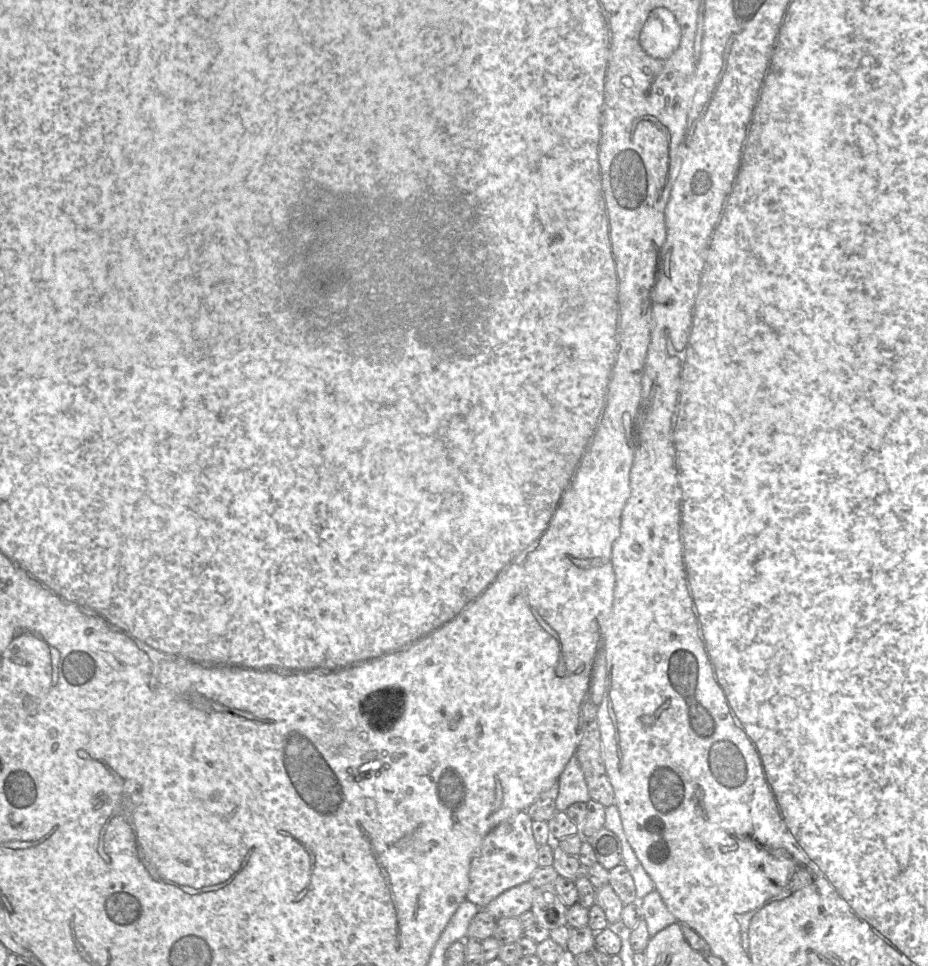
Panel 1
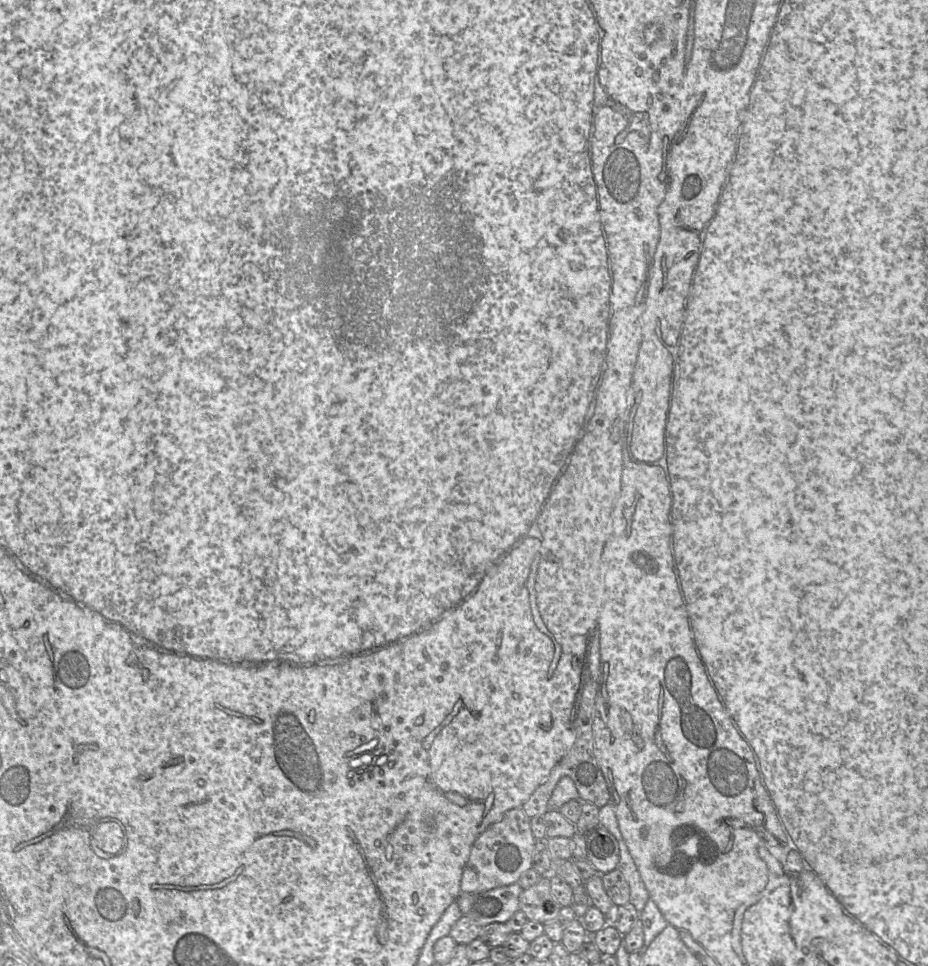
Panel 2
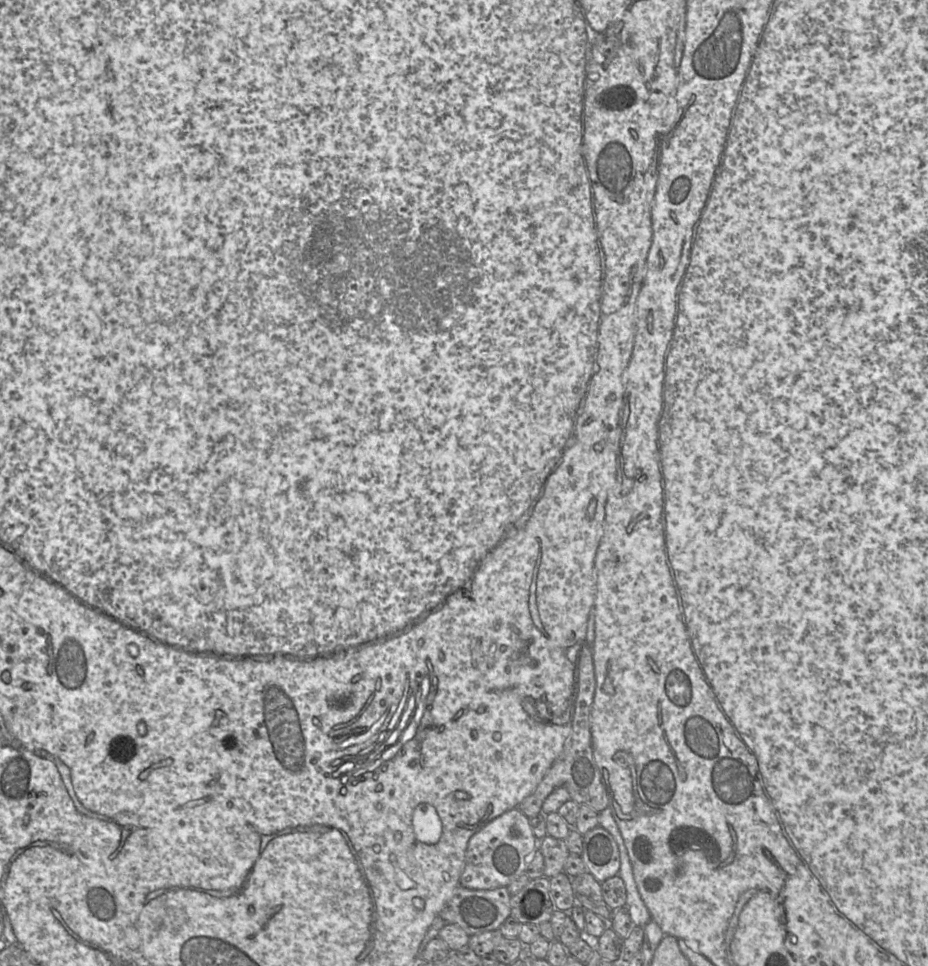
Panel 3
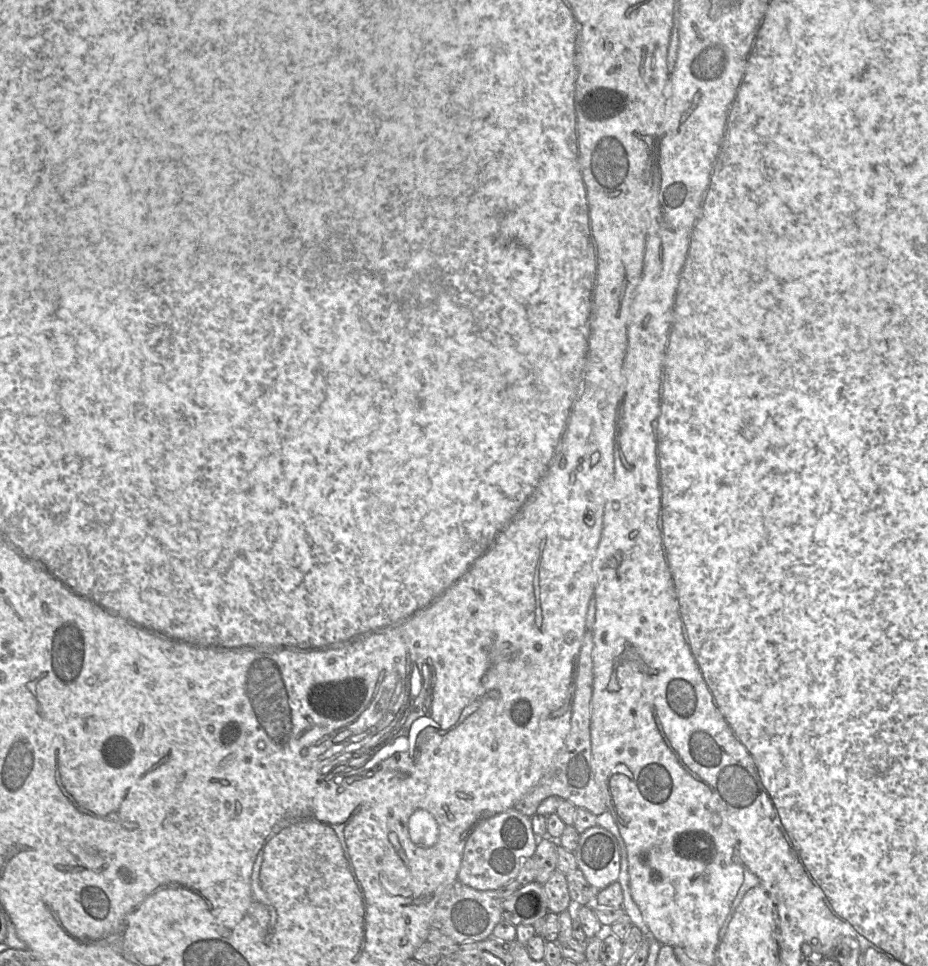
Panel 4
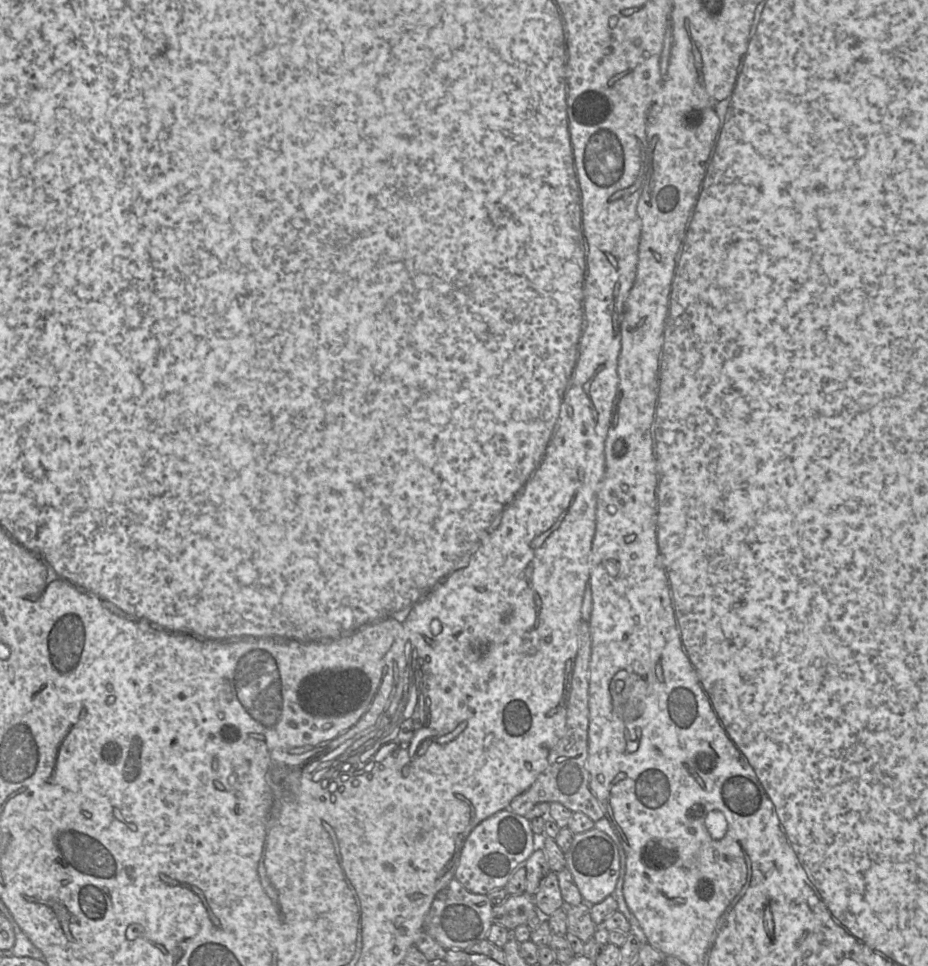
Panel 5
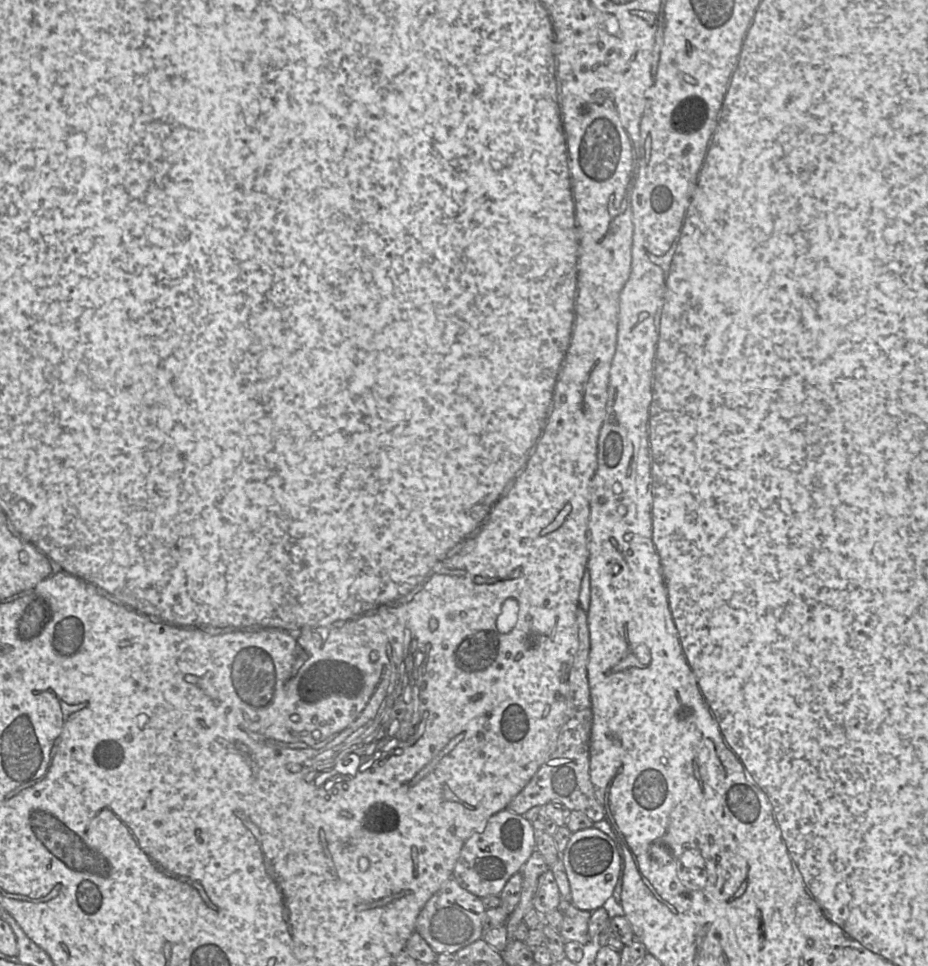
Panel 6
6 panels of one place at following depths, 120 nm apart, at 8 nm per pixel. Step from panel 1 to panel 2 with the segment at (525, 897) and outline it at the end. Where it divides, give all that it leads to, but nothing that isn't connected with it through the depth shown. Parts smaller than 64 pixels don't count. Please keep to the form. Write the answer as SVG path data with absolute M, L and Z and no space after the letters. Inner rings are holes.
M514 883L480 893L460 893L456 902L462 914L480 926L506 923L519 910L522 891L522 887Z

